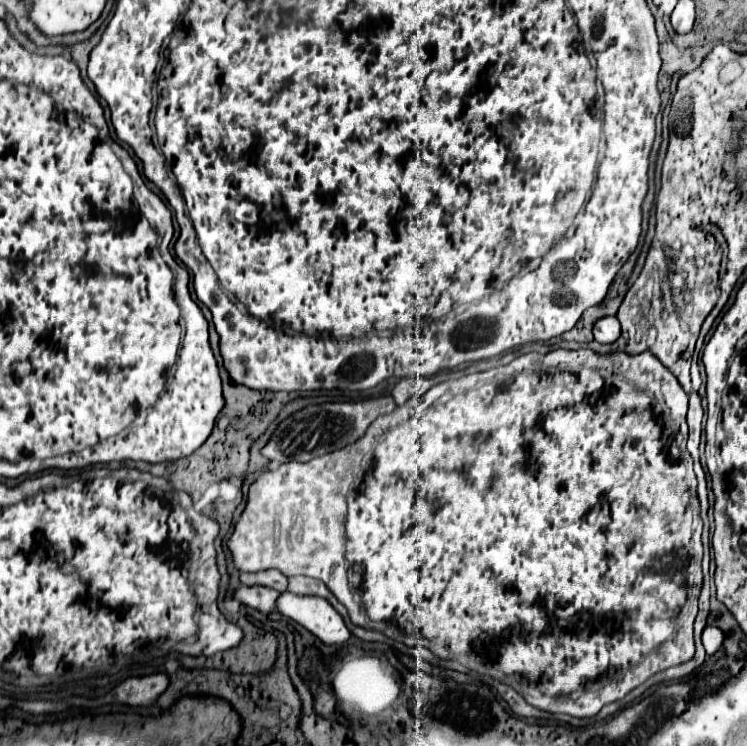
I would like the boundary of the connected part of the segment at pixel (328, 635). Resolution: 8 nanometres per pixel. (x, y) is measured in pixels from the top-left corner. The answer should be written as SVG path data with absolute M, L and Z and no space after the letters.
M283 592L279 598L279 612L305 626L329 646L345 646L351 640L351 632L341 614L323 598L301 598Z

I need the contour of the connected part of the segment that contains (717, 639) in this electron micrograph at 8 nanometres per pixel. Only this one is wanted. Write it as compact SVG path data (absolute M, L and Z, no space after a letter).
M707 626L707 628L703 630L703 646L705 646L707 654L713 656L713 654L723 646L723 640L725 640L725 636L723 636L723 632L721 632L719 628Z

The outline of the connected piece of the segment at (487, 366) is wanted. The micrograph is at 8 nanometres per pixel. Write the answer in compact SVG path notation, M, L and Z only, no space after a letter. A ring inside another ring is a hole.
M538 343L521 344L487 360L461 364L451 370L456 373L454 380L441 382L431 388L433 394L435 390L445 390L445 392L437 392L441 396L431 398L429 396L431 392L427 392L425 396L413 398L413 404L409 404L409 407L407 403L397 406L391 414L377 418L359 442L345 446L343 450L325 454L323 458L315 458L307 464L287 462L275 470L263 472L251 484L247 508L241 514L241 520L237 522L235 532L229 540L229 550L233 554L235 566L241 572L253 572L253 574L275 568L275 570L281 570L285 576L291 576L291 562L293 564L307 562L307 566L315 564L317 580L323 578L327 588L349 610L349 616L357 626L371 628L371 620L393 624L401 632L411 634L407 644L411 646L431 644L431 650L439 658L457 660L469 670L487 674L503 684L509 684L531 706L547 712L569 714L575 718L593 718L599 714L599 710L605 704L625 698L633 688L637 688L657 672L663 672L671 666L679 666L691 660L695 656L693 626L691 626L693 622L683 622L683 626L677 626L677 624L691 596L691 590L703 584L703 576L701 576L703 522L699 516L693 458L685 448L687 394L683 392L677 378L651 352L643 352L637 356L629 356L629 354L601 356L591 352L589 348L581 348L581 350L559 348L545 356L537 353ZM361 463L367 465L367 473L362 478L357 494L349 496L347 500L347 492L353 484L355 472L359 472L361 468ZM671 636L677 636L677 642L665 648L663 652L661 646L667 640L671 640ZM657 650L661 650L657 654L659 658L657 664L649 660L649 670L639 670L639 666L643 666L643 662L647 662L647 658L651 658L651 654Z

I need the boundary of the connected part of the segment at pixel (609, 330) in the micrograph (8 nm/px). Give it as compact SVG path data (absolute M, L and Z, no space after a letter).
M615 316L601 318L593 326L593 334L595 334L595 340L599 344L613 344L621 336L621 324L619 324L619 320Z

